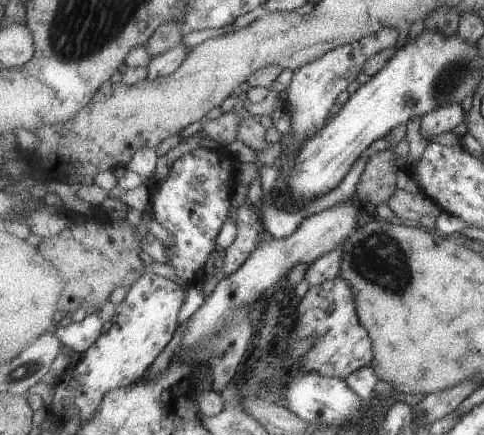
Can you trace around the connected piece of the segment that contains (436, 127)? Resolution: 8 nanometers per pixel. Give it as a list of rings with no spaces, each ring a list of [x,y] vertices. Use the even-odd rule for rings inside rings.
[[[454,103],[441,106],[438,110],[428,113],[421,123],[421,134],[431,143],[431,137],[443,135],[443,133],[454,132],[466,121],[466,109],[464,104]]]

